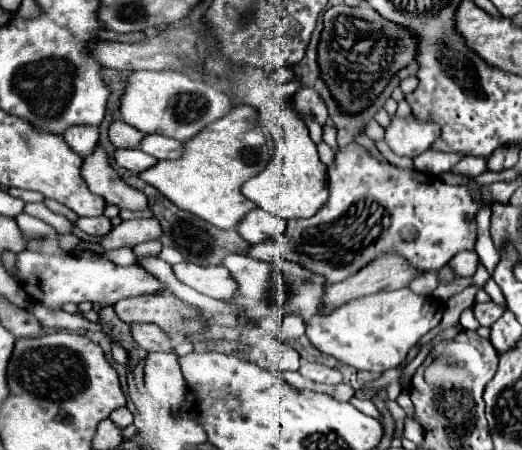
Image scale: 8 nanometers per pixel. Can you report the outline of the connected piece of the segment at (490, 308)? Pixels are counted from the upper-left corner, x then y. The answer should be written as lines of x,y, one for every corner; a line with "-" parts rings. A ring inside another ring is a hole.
495,302
476,303
473,307
474,316
481,326
491,326
503,312
505,312
505,306

